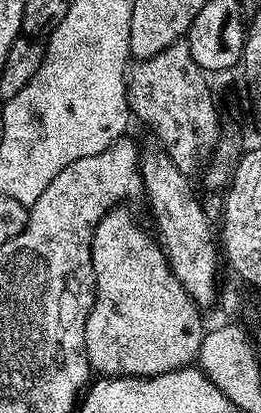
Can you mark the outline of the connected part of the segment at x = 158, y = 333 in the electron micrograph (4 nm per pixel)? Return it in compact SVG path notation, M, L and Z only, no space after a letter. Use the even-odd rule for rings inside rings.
M114 208L93 228L93 275L95 300L87 316L85 355L90 371L103 378L150 378L163 372L175 372L196 363L197 353L206 332L201 326L202 311L179 284L169 267L158 239L141 227L129 208Z

